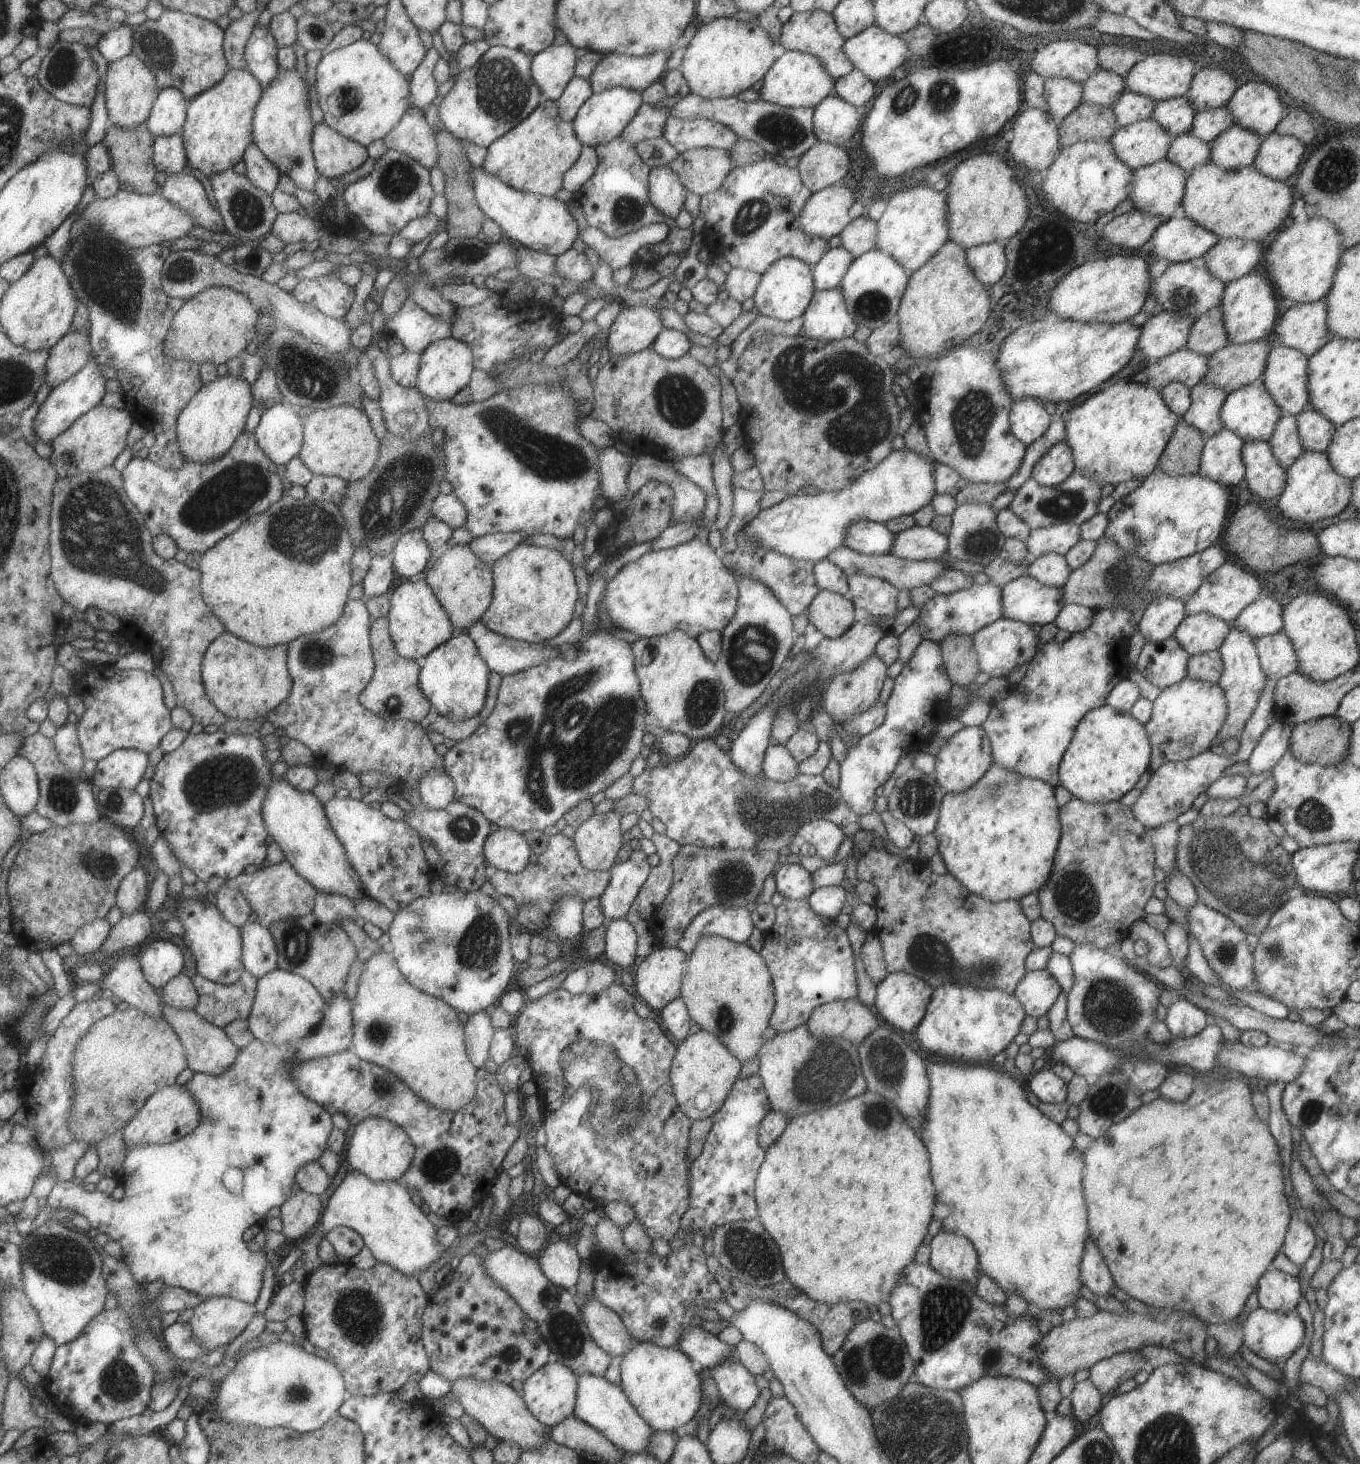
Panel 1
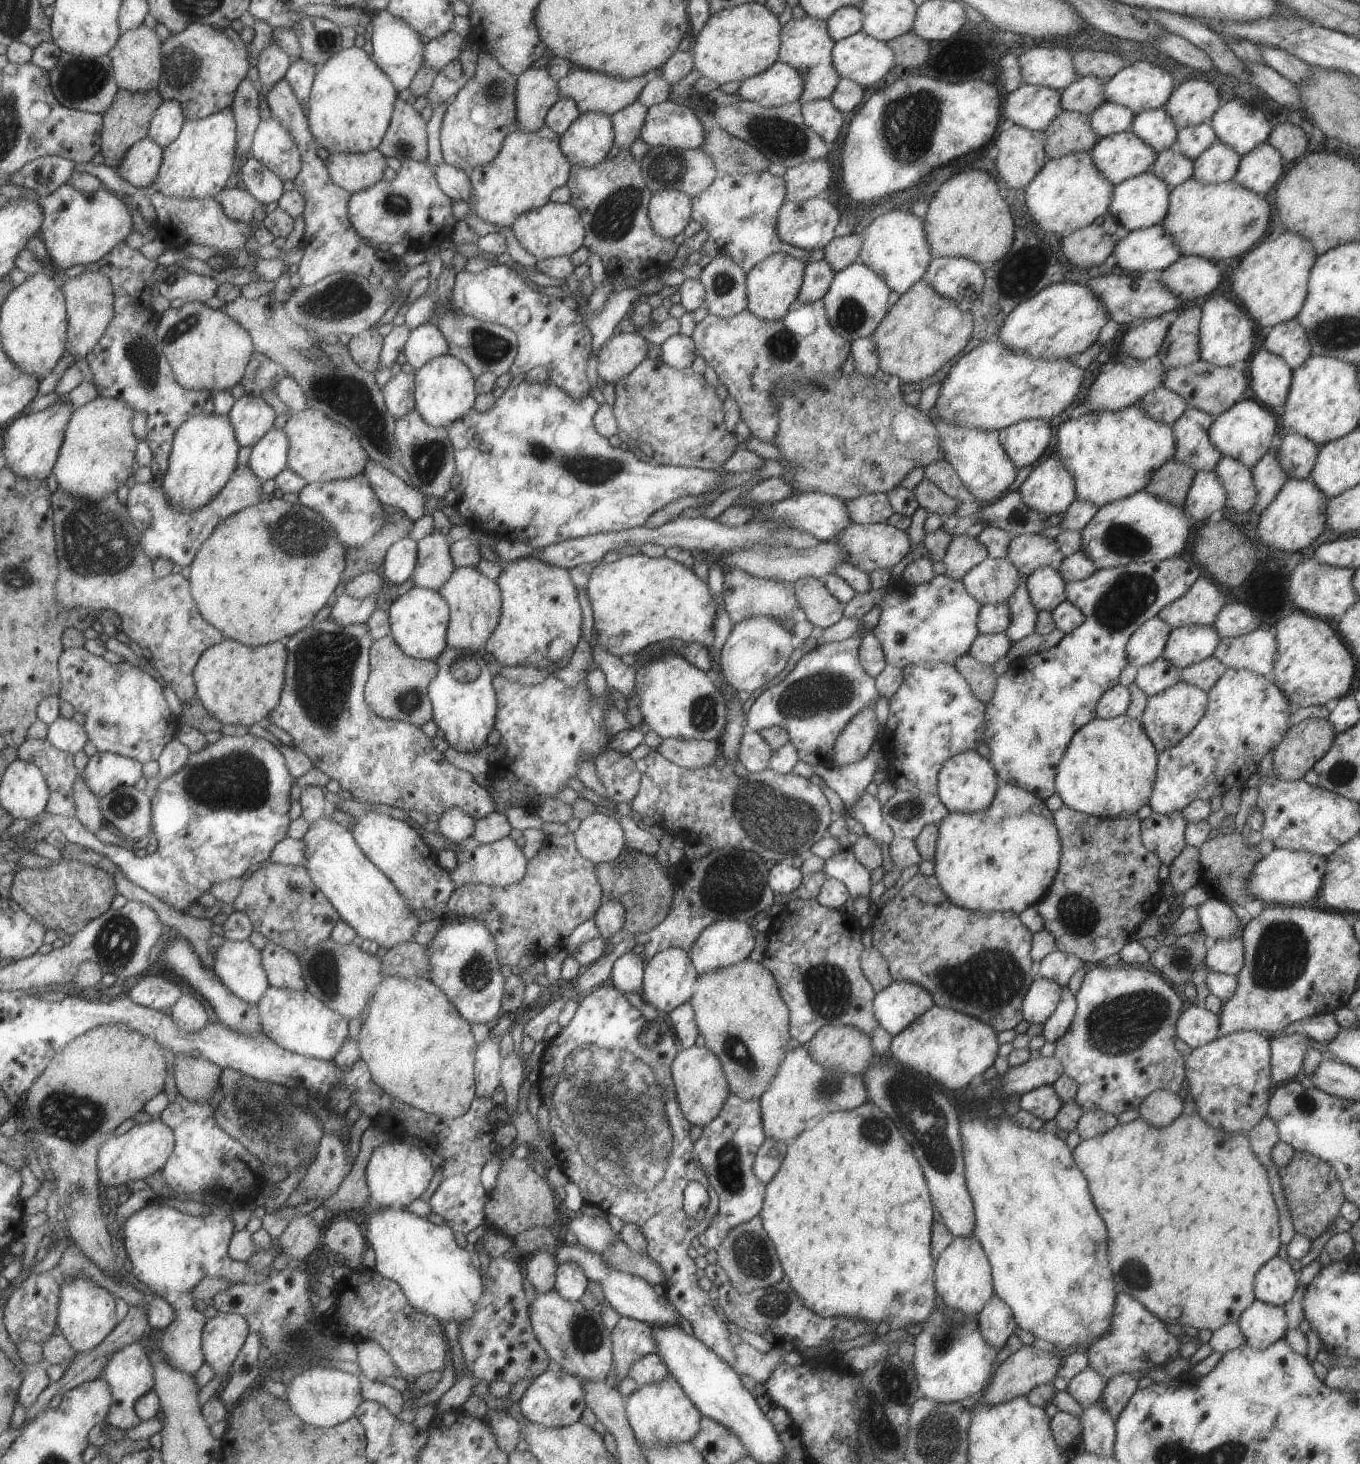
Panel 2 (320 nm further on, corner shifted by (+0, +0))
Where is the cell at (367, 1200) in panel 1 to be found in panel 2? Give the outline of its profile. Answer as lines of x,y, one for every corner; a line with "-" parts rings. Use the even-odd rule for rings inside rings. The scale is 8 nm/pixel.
383,1207
372,1217
367,1214
358,1221
363,1229
367,1246
374,1251
374,1270
383,1278
392,1280
399,1285
407,1302
420,1313
435,1317
440,1324
455,1320
459,1325
469,1320
476,1311
483,1292
482,1278
479,1271
471,1263
472,1253
465,1251
455,1243
454,1232
447,1225
434,1225
425,1217
407,1212

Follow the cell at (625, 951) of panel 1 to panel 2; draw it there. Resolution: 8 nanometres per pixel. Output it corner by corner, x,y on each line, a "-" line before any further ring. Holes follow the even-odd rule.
629,951
613,962
608,983
619,992
633,993
642,985
643,973
643,960

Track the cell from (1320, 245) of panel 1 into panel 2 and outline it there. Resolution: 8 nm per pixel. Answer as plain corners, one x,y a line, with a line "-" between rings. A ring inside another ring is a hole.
1286,230
1277,238
1260,240
1241,258
1231,274
1231,290
1247,310
1257,330
1296,318
1303,306
1307,277
1316,256
1307,239

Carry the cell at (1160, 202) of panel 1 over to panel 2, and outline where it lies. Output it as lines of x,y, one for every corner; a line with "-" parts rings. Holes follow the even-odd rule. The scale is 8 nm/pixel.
1150,170
1113,186
1106,214
1110,214
1122,232
1159,225
1166,215
1170,188

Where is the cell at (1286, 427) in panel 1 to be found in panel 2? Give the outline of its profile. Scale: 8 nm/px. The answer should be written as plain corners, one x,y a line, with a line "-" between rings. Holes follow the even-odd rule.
1271,448
1250,468
1256,492
1253,512
1265,510
1288,479
1276,459
1276,448

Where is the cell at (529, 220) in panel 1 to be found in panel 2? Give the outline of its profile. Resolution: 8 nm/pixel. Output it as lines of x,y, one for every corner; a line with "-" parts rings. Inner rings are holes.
547,201
537,210
530,210
516,217
510,229
520,246
537,261
563,255
569,257
572,252
583,245
584,228
580,214
568,202

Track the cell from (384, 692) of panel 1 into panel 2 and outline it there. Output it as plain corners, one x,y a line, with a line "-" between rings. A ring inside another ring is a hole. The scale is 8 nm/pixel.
392,636
374,640
368,657
370,669
364,684
364,699
373,714
385,720
403,721
416,727
432,719
432,704
427,694
427,685
437,674
436,662
414,659
403,654

